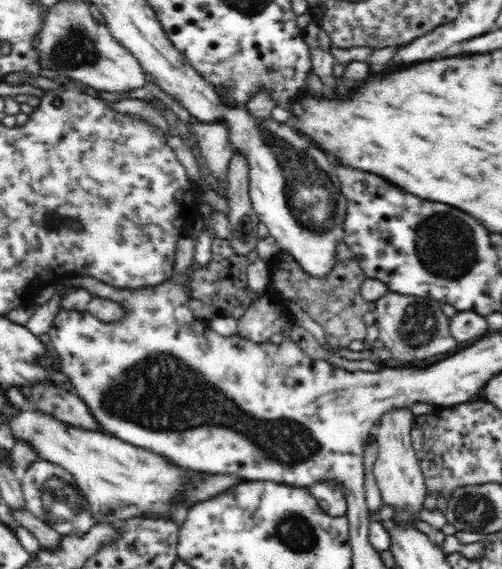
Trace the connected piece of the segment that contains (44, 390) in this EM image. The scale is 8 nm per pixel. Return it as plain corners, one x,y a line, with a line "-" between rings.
36,382
31,387
31,401
36,404
38,411
52,417
66,425
79,426
96,432
105,432
97,424
88,406
80,396
65,386
43,384

